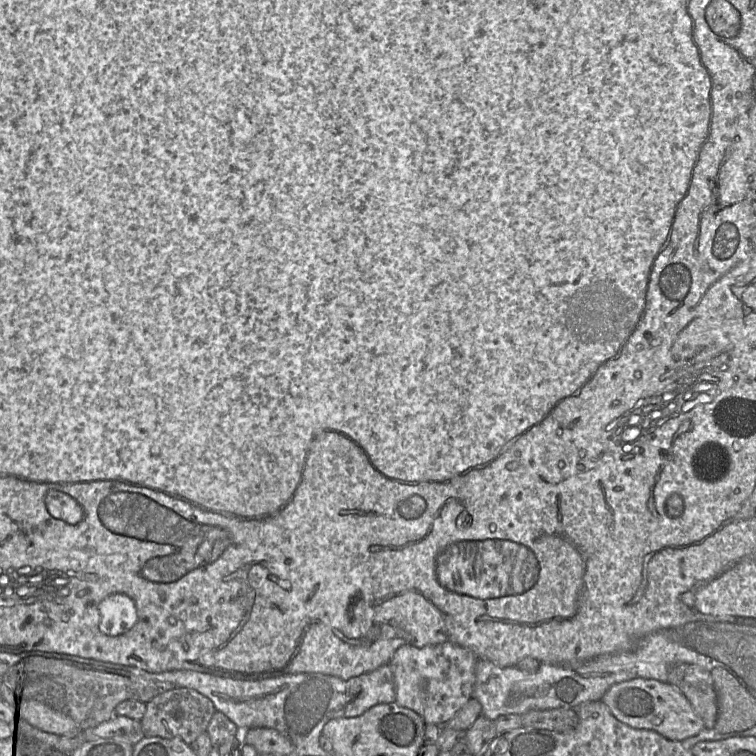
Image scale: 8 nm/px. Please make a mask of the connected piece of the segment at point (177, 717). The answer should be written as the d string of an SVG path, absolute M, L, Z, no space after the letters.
M184 687L166 691L154 697L146 706L146 713L141 719L141 726L146 737L180 738L189 745L200 734L207 731L209 722L217 711L208 697L196 690Z

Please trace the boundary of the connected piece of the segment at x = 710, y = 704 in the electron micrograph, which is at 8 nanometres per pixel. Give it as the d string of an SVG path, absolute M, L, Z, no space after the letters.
M681 663L669 668L667 679L686 696L705 727L714 728L718 704L711 671L696 664Z

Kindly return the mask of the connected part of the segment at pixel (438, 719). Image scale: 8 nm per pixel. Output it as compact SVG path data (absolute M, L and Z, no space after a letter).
M452 642L424 647L416 647L413 645L400 646L394 652L388 663L394 676L395 703L402 707L412 709L422 716L427 724L449 722L472 698L477 660L478 658L473 652Z

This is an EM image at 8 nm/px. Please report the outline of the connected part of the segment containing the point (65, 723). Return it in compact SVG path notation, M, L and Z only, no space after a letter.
M15 698L15 711L29 724L48 733L71 735L80 730L71 717L37 701Z

